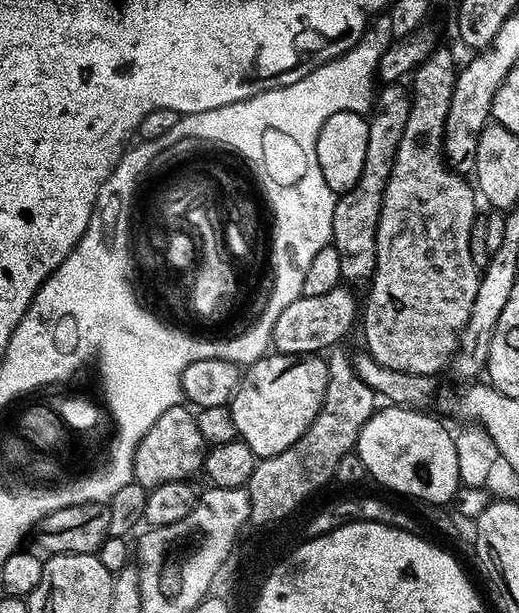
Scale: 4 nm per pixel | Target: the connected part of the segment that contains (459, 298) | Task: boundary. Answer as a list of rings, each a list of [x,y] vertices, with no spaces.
[[[392,169],[376,229],[376,265],[374,277],[368,283],[370,296],[366,303],[364,299],[360,311],[365,350],[388,369],[434,377],[437,371],[451,366],[454,352],[459,350],[460,336],[472,313],[480,278],[476,251],[473,246],[470,248],[476,191],[462,179],[465,178],[454,171],[426,179],[426,175],[410,175],[410,171],[398,175]]]

